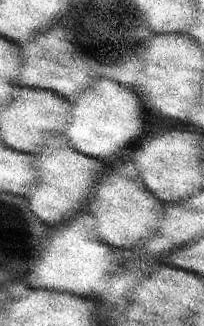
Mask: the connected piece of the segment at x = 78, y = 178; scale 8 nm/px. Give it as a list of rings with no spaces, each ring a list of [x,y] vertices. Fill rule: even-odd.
[[[48,133],[44,138],[44,148],[40,148],[37,160],[39,165],[39,193],[34,193],[32,198],[32,212],[36,212],[36,218],[48,224],[58,224],[74,214],[78,210],[80,202],[88,196],[94,180],[104,170],[104,162],[98,158],[84,156],[76,152],[70,142],[66,140],[66,134]]]

